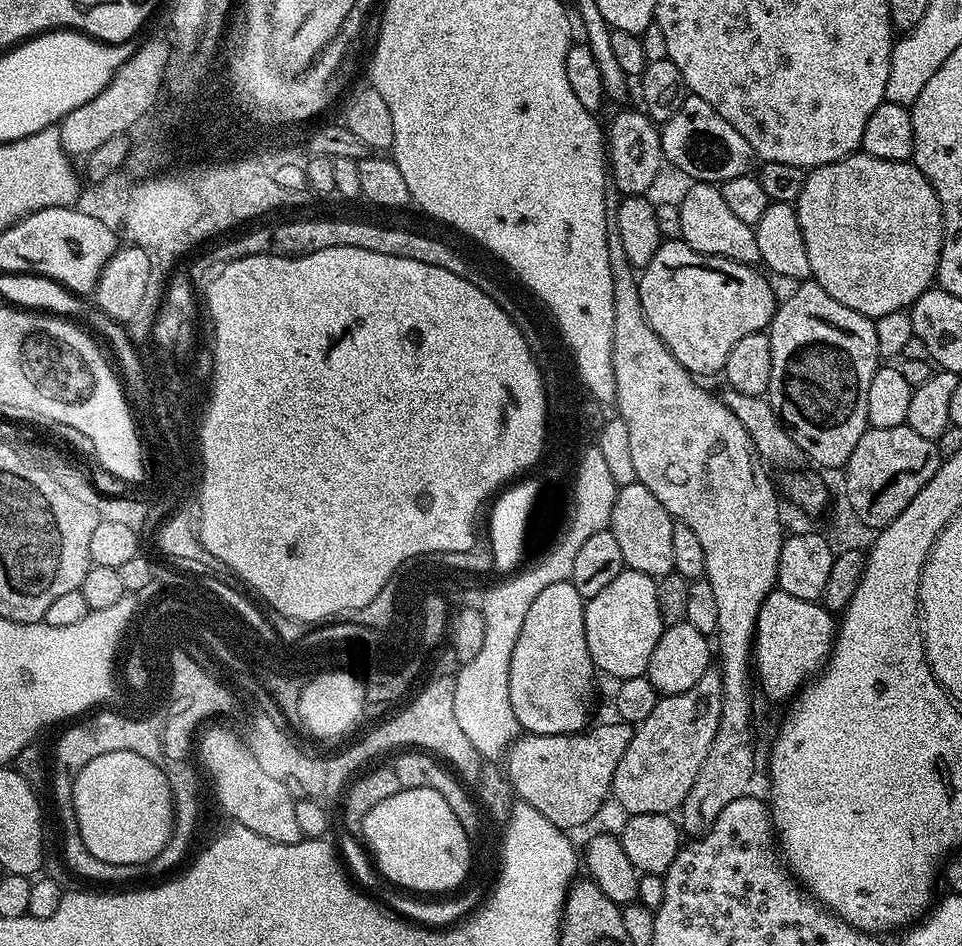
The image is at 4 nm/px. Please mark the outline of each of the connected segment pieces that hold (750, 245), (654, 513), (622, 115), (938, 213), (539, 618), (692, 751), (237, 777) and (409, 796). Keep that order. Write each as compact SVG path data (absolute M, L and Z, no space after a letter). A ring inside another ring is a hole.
M692 182L687 185L684 197L678 200L680 217L682 218L682 234L680 239L689 244L695 252L701 252L707 256L721 256L730 258L734 262L742 262L753 266L760 264L758 254L758 238L753 225L742 222L742 218L736 217L730 206L722 199L719 187L714 184Z
M639 482L621 487L616 494L610 531L618 538L622 558L628 568L642 574L659 578L672 571L674 566L674 532L672 515L665 510L662 502L646 490Z
M643 110L620 112L606 124L606 168L623 197L648 194L664 163L660 128Z
M857 150L844 160L830 162L811 169L804 177L804 185L794 202L794 207L798 214L798 226L802 226L802 242L806 242L806 258L810 258L811 279L818 286L822 286L822 290L826 290L826 294L830 294L830 298L834 298L837 302L842 302L842 306L850 306L850 310L858 310L858 314L863 316L871 316L873 318L885 316L886 314L903 312L911 308L913 302L927 288L933 287L938 258L942 250L942 242L944 241L944 219L942 218L942 210L940 209L935 190L933 190L930 182L922 174L922 170L918 170L915 164L907 160L874 158L863 150Z
M567 580L554 582L554 586L546 586L546 590L542 590L542 594L538 594L538 598L534 598L534 602L530 602L530 611L526 613L526 622L522 622L522 630L518 634L518 642L514 642L514 654L510 658L510 674L508 675L510 706L514 706L514 714L525 733L534 736L569 736L572 732L583 732L589 727L588 711L592 708L592 672L594 673L594 665L586 646L585 603L585 597L580 596L578 590L574 590L574 586Z
M710 666L690 690L682 690L682 694L660 696L652 711L641 724L635 725L630 746L626 746L626 754L622 754L622 762L618 762L618 770L614 770L611 799L616 799L618 807L628 816L638 814L672 814L683 804L686 794L690 794L690 786L694 786L694 778L698 778L698 770L702 770L702 762L706 754L710 754L710 742L714 742L714 734L718 734L718 722L722 718L722 678L720 669Z
M221 726L212 728L204 737L199 737L200 760L212 779L212 788L216 791L216 800L229 812L235 823L262 834L270 842L279 844L297 844L302 839L298 830L298 818L294 814L296 800L284 785L283 780L268 777L258 766L258 761L245 741L231 728Z
M401 788L400 791L390 794L390 798L384 799L383 802L378 802L378 806L374 806L374 810L370 810L370 814L366 814L362 825L362 840L366 845L367 851L370 853L371 859L374 861L375 867L378 869L379 875L381 872L390 883L397 884L400 887L397 889L411 890L416 894L448 894L453 890L459 889L467 881L464 879L467 878L468 867L472 864L472 848L468 845L470 834L464 829L462 822L458 822L454 810L450 810L450 802L446 802L446 798L442 798L442 794L438 794L438 790L430 790L429 788Z

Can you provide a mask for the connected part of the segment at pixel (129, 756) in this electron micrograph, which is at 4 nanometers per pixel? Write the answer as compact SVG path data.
M118 750L114 753L102 754L76 775L73 783L73 806L77 816L76 829L82 834L82 842L86 850L94 858L102 858L109 866L140 866L155 861L159 852L172 836L172 791L168 785L168 773L152 762L142 758L141 754Z

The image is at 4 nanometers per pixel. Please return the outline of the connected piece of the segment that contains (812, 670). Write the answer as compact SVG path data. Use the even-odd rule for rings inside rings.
M773 590L762 602L756 619L756 639L754 641L754 676L758 688L772 700L791 701L819 673L828 662L832 652L832 642L836 638L838 624L833 613L827 612L824 605L814 600L794 598L794 594L786 594Z

